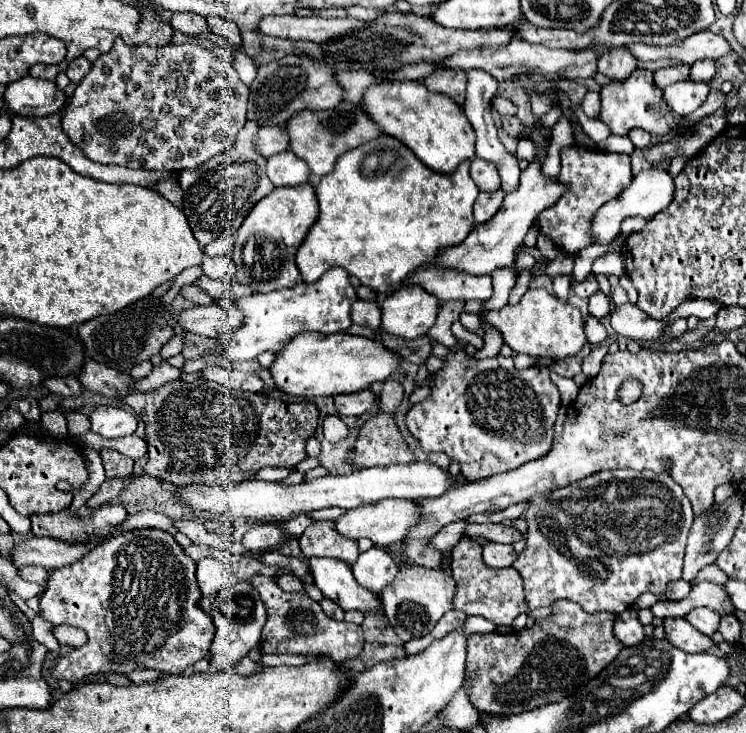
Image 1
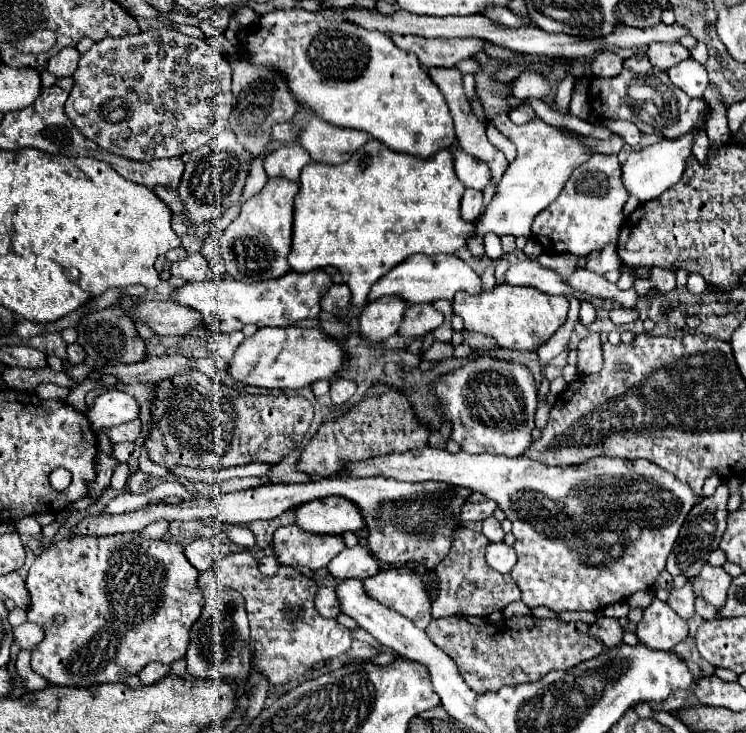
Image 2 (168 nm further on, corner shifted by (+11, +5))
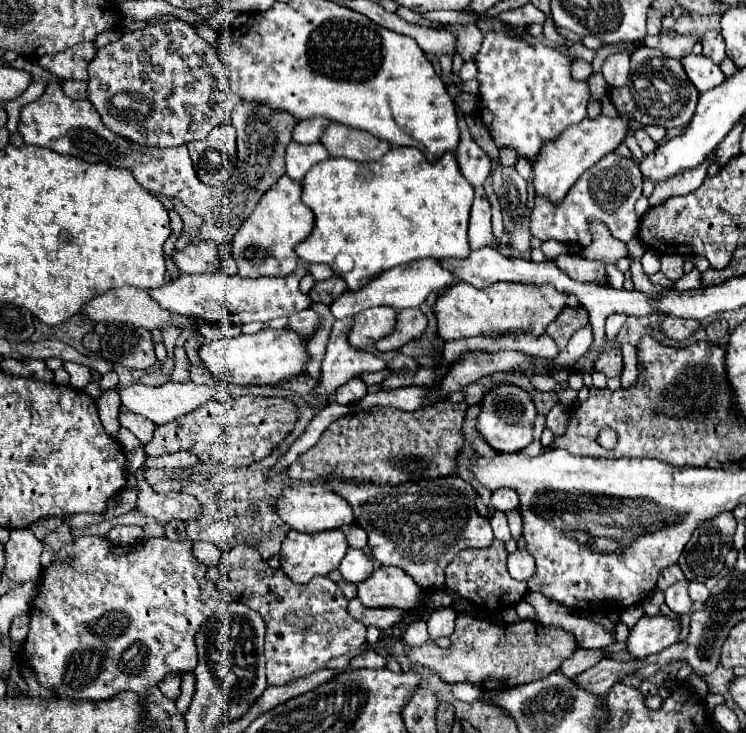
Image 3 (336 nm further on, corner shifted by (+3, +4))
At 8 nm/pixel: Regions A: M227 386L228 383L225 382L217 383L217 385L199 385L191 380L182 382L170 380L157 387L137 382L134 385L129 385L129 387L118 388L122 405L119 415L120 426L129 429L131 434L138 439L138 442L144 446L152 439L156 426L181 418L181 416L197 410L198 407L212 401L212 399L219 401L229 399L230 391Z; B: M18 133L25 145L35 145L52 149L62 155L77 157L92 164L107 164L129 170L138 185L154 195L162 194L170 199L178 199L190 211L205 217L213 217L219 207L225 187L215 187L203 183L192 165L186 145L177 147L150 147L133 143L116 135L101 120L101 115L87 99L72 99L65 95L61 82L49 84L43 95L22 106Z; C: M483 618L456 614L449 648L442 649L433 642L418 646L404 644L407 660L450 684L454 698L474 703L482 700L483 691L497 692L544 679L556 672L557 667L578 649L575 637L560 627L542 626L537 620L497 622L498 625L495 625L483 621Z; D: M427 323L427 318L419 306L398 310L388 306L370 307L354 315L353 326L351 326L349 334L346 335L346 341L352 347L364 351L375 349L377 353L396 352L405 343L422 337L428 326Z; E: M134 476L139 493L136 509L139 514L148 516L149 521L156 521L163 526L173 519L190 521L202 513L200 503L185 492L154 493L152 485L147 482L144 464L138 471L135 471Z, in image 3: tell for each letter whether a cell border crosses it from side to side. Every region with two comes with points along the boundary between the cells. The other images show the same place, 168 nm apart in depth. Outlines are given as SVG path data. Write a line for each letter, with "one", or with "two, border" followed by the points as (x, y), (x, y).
A: two, border (122, 409), (143, 414), (156, 425)
B: one
C: two, border (451, 685), (456, 682), (471, 683), (476, 684), (482, 691)
D: two, border (396, 310), (392, 329), (385, 336), (381, 337), (373, 345), (373, 348)
E: one

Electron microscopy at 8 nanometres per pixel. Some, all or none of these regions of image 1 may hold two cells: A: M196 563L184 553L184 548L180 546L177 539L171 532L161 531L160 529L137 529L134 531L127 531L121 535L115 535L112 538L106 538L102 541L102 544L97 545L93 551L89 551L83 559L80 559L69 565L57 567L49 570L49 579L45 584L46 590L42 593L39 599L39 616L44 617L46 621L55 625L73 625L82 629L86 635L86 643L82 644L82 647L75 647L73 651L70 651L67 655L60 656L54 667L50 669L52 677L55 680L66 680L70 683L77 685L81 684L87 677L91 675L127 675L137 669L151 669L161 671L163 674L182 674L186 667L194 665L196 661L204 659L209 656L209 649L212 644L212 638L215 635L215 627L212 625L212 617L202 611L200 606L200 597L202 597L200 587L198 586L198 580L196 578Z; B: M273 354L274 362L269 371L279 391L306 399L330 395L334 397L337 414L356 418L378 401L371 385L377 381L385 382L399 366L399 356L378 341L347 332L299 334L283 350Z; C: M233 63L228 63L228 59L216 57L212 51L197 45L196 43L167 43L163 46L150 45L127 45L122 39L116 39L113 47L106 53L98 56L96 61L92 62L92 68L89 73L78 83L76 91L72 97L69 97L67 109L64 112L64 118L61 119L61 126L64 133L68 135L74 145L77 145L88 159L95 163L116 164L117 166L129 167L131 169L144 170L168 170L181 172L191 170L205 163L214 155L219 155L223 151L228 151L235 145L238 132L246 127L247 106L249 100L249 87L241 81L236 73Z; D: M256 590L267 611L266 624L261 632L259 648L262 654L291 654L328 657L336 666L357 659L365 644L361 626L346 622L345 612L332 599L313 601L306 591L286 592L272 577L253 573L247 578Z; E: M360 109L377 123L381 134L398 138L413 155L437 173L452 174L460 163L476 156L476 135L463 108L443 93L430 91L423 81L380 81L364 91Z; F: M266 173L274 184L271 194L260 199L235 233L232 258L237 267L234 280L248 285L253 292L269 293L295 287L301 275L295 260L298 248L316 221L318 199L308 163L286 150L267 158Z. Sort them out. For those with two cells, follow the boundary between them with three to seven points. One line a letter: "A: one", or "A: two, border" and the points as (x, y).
A: one
B: two, border (370, 388), (363, 388), (350, 393), (335, 394), (333, 396)
C: one
D: two, border (319, 602), (325, 614), (335, 620), (343, 620)
E: one
F: two, border (312, 183), (304, 182), (301, 184), (277, 186), (275, 188)

